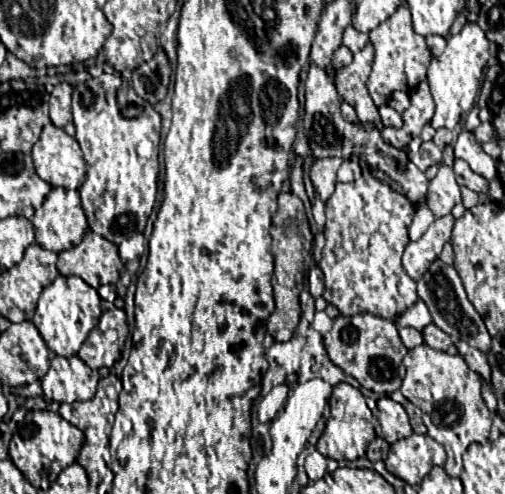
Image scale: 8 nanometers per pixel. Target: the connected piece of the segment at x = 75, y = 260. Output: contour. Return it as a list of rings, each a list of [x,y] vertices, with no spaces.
[[[92,230],[86,232],[78,246],[58,254],[58,272],[64,276],[80,276],[92,288],[118,282],[120,268],[122,260],[118,256],[118,246]]]

